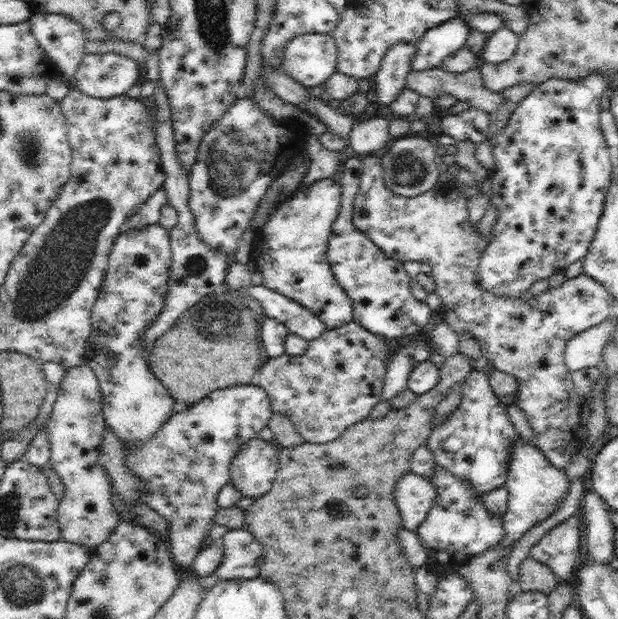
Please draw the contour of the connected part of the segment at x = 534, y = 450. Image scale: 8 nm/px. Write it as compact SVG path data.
M518 438L511 446L509 457L510 465L505 482L509 497L506 513L502 516L504 539L495 548L513 546L528 529L542 524L561 506L570 488L566 472L552 466L534 443Z

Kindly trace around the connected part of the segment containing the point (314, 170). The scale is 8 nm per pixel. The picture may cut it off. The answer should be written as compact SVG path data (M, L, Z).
M310 134L306 138L306 149L311 164L301 186L310 186L314 182L328 180L341 170L343 160L340 160L338 151L326 150L320 144L318 136Z

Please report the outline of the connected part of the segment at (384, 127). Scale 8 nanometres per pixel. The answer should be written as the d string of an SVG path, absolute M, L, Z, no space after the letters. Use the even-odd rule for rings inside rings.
M372 117L366 121L354 121L350 132L349 146L358 155L382 153L390 141L390 121L383 117Z

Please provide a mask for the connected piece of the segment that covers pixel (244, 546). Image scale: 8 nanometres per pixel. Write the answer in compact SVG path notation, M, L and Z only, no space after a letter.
M244 528L230 529L220 540L224 545L222 564L214 574L201 577L202 598L220 580L251 579L259 576L264 545Z

